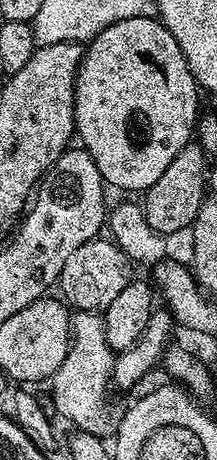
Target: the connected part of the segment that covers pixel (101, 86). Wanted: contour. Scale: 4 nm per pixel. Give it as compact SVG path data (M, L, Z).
M153 18L121 20L117 24L109 24L109 28L105 28L96 38L92 38L90 42L86 43L83 59L75 77L75 134L78 141L79 138L83 141L80 142L82 149L87 150L89 156L93 156L93 164L97 164L104 183L108 187L116 186L119 190L145 192L150 186L157 184L161 172L165 172L165 168L169 168L173 156L177 156L177 152L181 152L181 148L185 148L188 142L192 141L197 130L197 119L201 114L199 94L201 95L201 87L196 82L193 72L177 44L177 40L173 40L173 36L162 22Z

